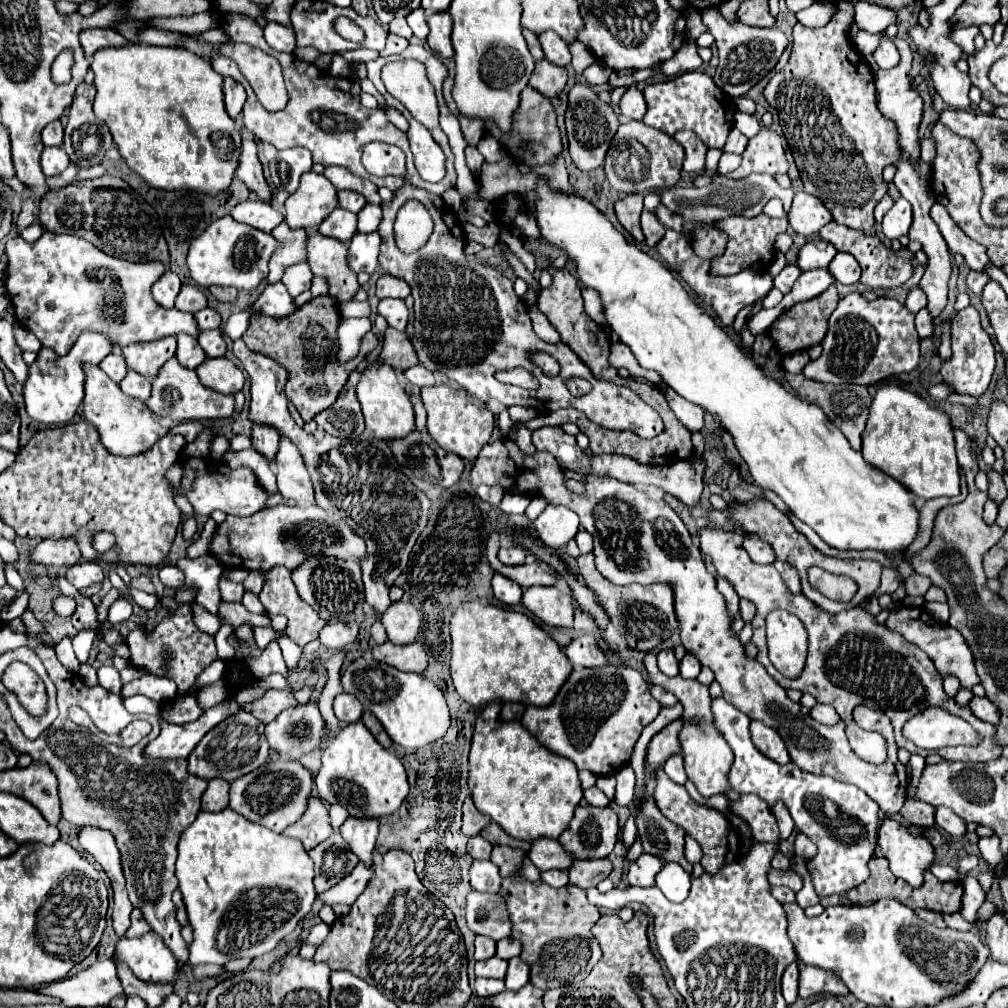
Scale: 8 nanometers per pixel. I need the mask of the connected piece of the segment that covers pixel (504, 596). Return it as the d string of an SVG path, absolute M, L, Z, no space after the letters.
M495 572L495 576L493 576L493 590L495 590L495 598L509 606L519 604L521 596L523 596L523 588L517 586L517 582L501 576L499 572Z

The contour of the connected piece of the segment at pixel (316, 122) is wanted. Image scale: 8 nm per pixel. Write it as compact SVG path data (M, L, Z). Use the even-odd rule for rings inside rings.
M225 12L223 14L223 22L219 20L219 28L227 34L227 40L229 42L245 42L245 44L251 44L251 46L257 46L261 48L263 52L275 56L279 60L279 64L283 66L283 76L285 76L285 86L287 86L287 92L289 92L289 102L283 110L279 112L267 112L257 96L253 94L251 86L247 86L247 80L243 78L243 74L239 72L237 64L223 56L223 54L217 54L217 50L211 54L211 66L223 74L223 76L231 76L235 78L239 84L245 86L247 90L247 102L243 106L243 124L249 132L253 132L259 140L263 142L269 142L273 144L277 150L283 150L283 148L295 148L295 146L303 146L303 148L309 148L311 154L313 154L313 162L321 162L323 166L331 166L331 164L337 164L337 166L345 166L349 168L353 174L361 176L361 178L367 178L367 180L373 180L377 186L387 186L389 190L399 190L405 182L409 182L411 186L415 188L423 188L431 194L443 194L447 188L453 188L455 186L455 168L453 168L453 152L449 150L447 146L447 136L443 134L440 124L423 124L432 134L433 138L437 140L437 144L443 148L447 160L445 160L445 168L447 168L447 174L441 182L437 184L431 184L431 182L425 182L419 174L417 174L417 168L413 164L413 156L411 156L411 150L409 150L409 142L407 142L407 134L399 132L399 128L395 128L383 110L369 110L369 108L363 108L361 106L361 100L359 100L359 94L361 94L361 88L355 80L351 78L329 78L329 74L321 72L317 66L309 64L309 62L303 62L299 58L295 58L293 54L283 54L283 52L277 52L273 48L267 46L263 34L261 34L261 28L259 24L245 16L245 14L237 14L237 12ZM369 142L387 142L387 144L395 144L399 146L405 156L407 156L407 176L405 178L395 178L395 176L385 176L385 178L377 178L377 176L371 176L363 164L361 164L361 152L363 152L363 146L369 144Z

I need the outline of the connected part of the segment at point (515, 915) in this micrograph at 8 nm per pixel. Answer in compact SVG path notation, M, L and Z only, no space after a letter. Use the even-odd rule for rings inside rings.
M505 878L499 890L509 906L513 922L513 938L521 940L521 958L531 966L531 984L541 990L563 988L581 982L589 976L601 958L597 940L591 936L591 926L599 920L599 910L589 904L585 892L577 886L551 888L545 882L525 882L521 878Z

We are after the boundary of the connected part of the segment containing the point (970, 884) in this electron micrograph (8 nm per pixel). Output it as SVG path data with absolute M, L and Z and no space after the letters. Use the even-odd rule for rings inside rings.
M967 876L963 880L963 886L965 886L965 894L963 894L963 906L961 906L959 912L965 920L977 924L977 910L983 904L985 894L983 894L977 878L973 878L973 876Z

